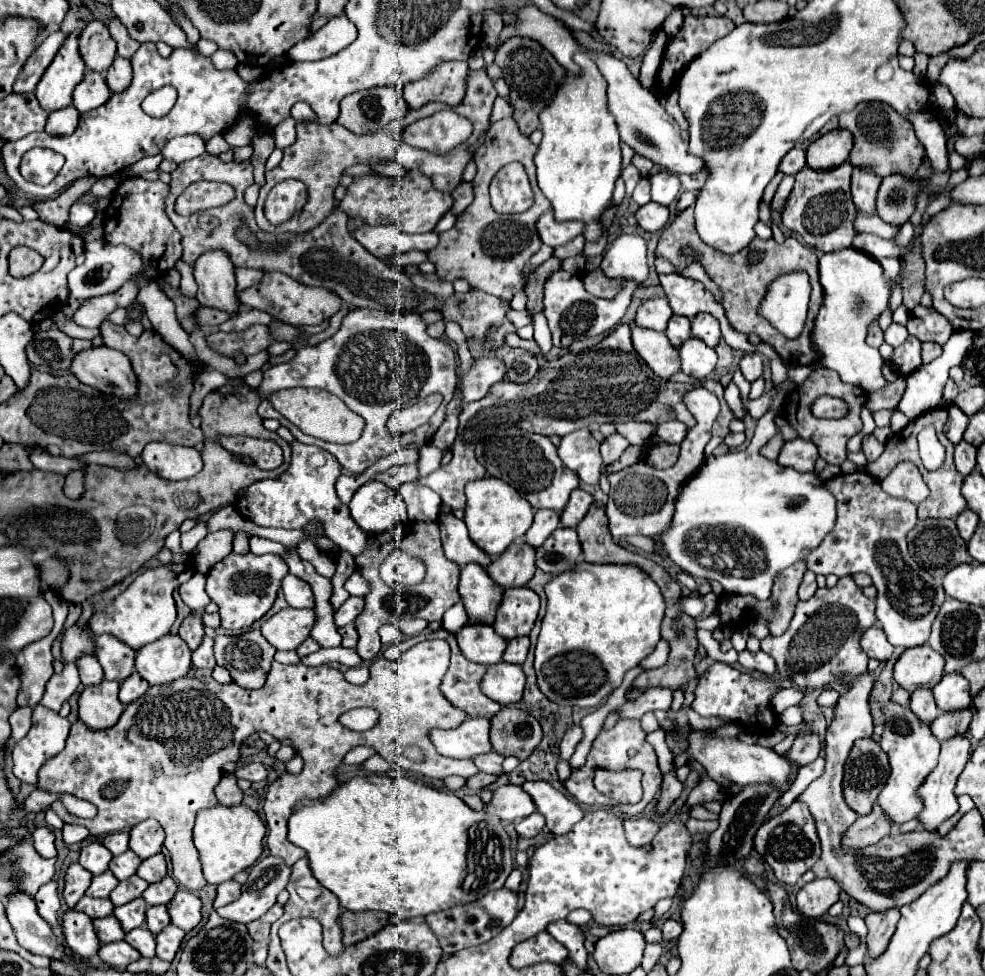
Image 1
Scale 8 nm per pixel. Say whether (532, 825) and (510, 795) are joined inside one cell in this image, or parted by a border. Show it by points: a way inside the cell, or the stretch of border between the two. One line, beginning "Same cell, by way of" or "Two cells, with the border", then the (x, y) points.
Two cells, with the border (516, 822), (524, 820), (525, 818), (527, 818), (527, 816), (530, 816), (531, 814), (533, 814), (533, 812), (537, 811)

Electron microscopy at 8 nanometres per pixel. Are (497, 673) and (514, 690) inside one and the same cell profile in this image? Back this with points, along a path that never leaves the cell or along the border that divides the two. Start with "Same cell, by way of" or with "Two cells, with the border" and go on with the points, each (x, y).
Same cell, by way of (509, 685)

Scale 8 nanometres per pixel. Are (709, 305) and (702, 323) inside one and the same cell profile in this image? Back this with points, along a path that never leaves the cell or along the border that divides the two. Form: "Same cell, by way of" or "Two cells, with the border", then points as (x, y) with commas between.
Two cells, with the border (690, 319), (693, 319), (695, 316), (697, 316), (697, 314), (700, 313), (712, 314), (715, 318), (717, 318), (720, 324), (722, 338)

